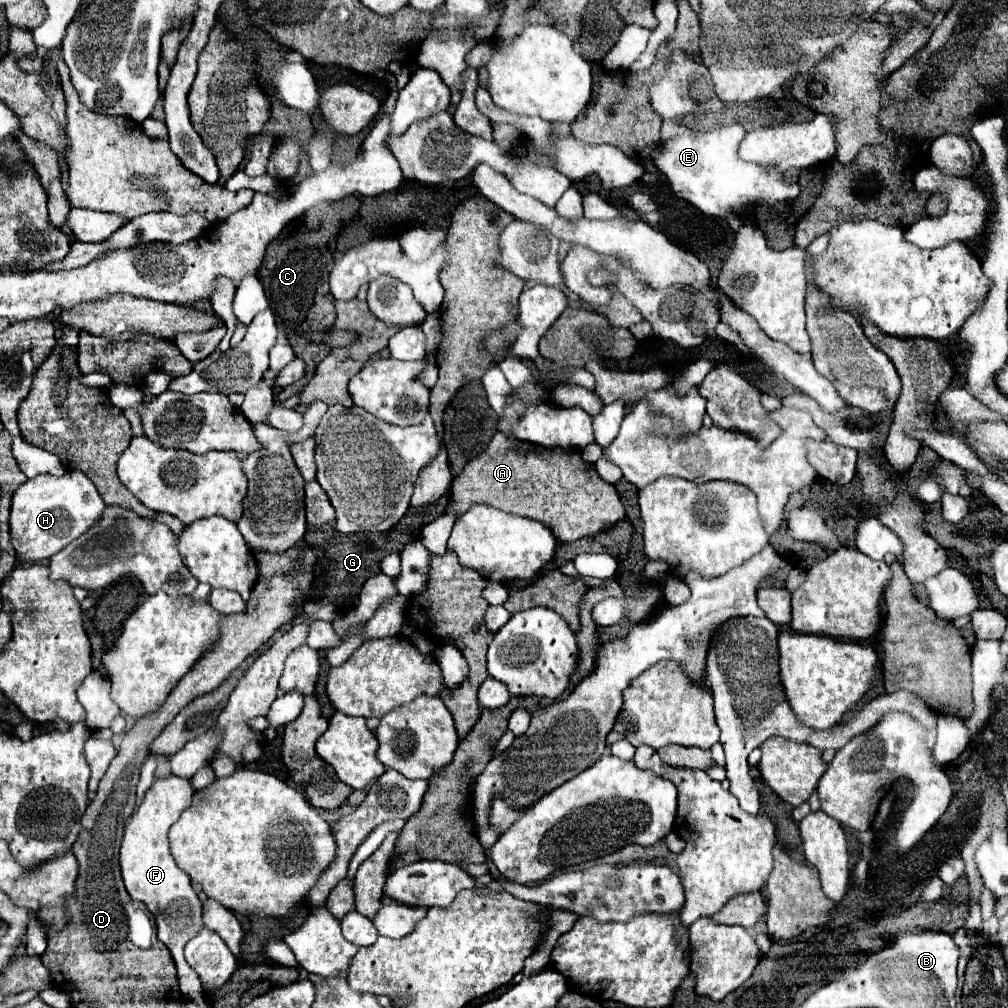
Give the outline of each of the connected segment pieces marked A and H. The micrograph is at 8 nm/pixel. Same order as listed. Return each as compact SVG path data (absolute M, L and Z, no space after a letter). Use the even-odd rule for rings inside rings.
M496 432L488 448L452 482L452 504L458 516L466 514L474 504L488 504L508 514L526 516L542 522L560 542L574 542L584 536L594 536L608 524L624 518L624 506L616 488L604 482L594 464L582 460L574 448L542 448L540 444L510 438Z
M74 470L56 478L50 474L26 480L12 494L10 508L10 542L18 552L20 562L40 562L52 558L72 540L82 536L90 526L94 526L106 510L92 480Z

